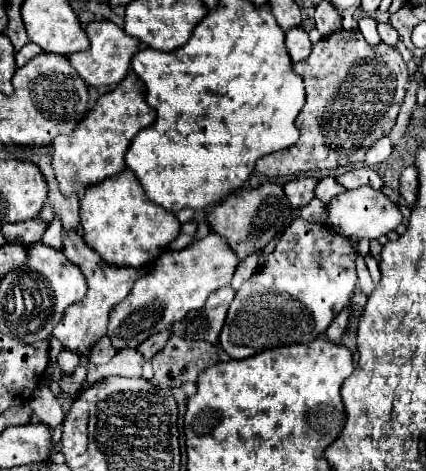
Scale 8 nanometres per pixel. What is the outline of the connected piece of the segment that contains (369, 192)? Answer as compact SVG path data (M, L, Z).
M359 187L339 193L337 197L331 199L331 203L325 205L325 211L327 211L327 227L331 227L331 231L335 231L337 235L369 241L385 237L389 231L397 229L397 225L403 219L401 213L397 211L397 205L391 203L381 191L375 191L371 187Z

